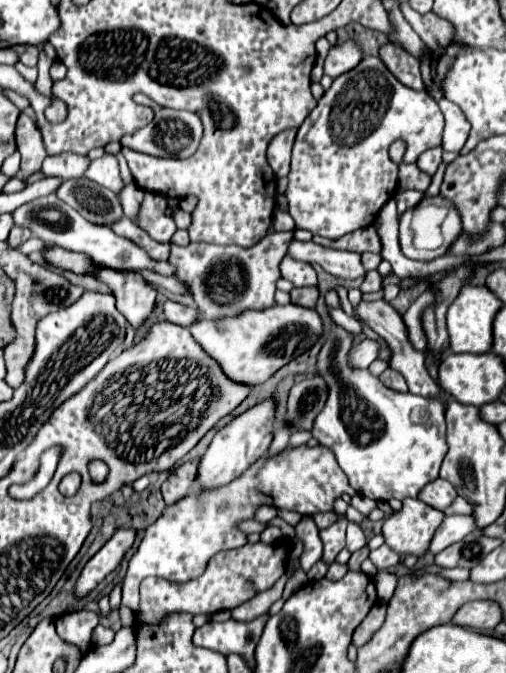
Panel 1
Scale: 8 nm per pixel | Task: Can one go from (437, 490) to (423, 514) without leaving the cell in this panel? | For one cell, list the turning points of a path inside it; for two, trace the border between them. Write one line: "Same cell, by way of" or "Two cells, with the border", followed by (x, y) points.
Two cells, with the border (418, 498), (420, 499), (420, 501), (423, 501), (424, 503), (430, 505), (430, 507), (438, 508), (440, 511), (444, 512)

